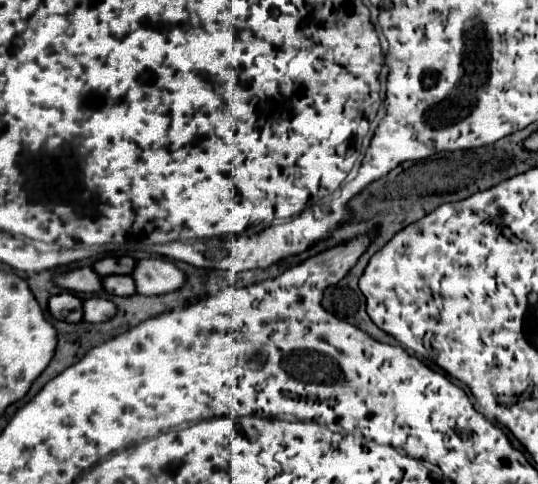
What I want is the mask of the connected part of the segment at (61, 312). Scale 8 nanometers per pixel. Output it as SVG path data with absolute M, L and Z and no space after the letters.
M56 294L48 300L48 310L54 318L64 322L80 322L82 320L82 300L74 294Z

